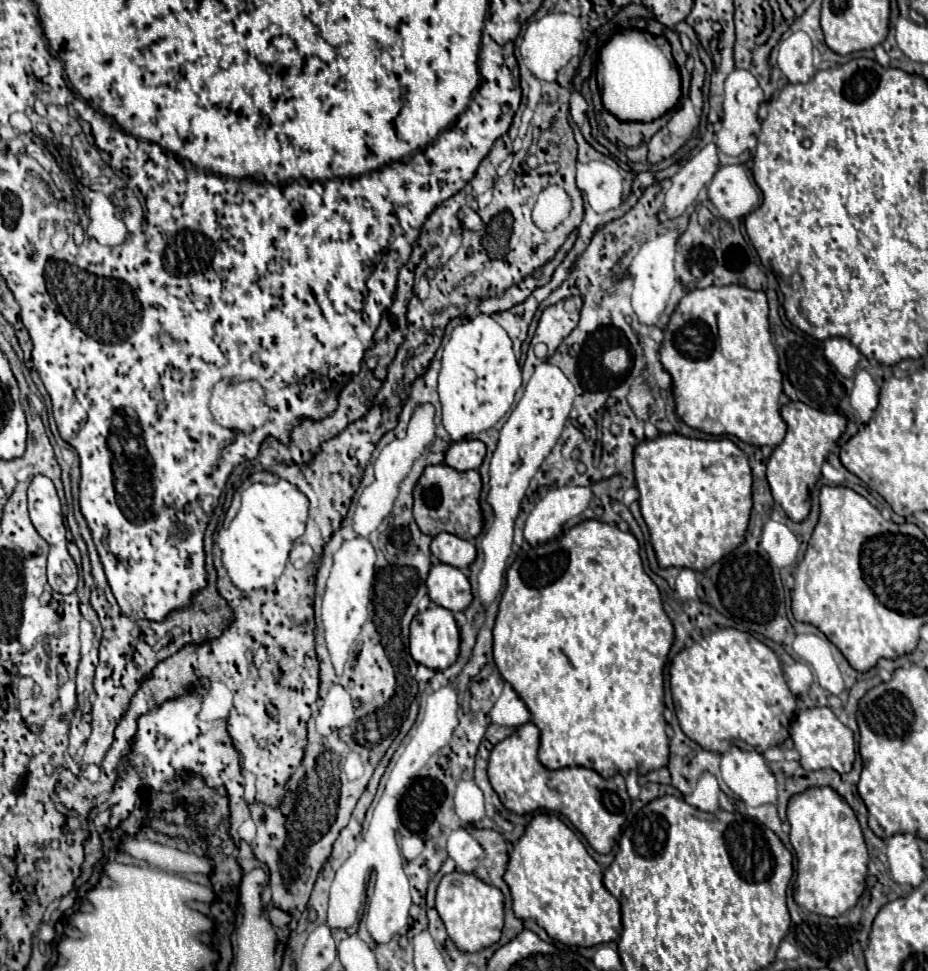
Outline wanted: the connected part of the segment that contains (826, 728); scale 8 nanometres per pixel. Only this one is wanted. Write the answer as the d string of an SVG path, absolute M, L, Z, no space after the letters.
M806 708L800 710L792 722L790 738L794 742L794 750L800 754L800 766L804 770L822 770L832 768L840 774L852 770L852 762L856 758L856 742L854 734L848 726L844 726L830 708Z

